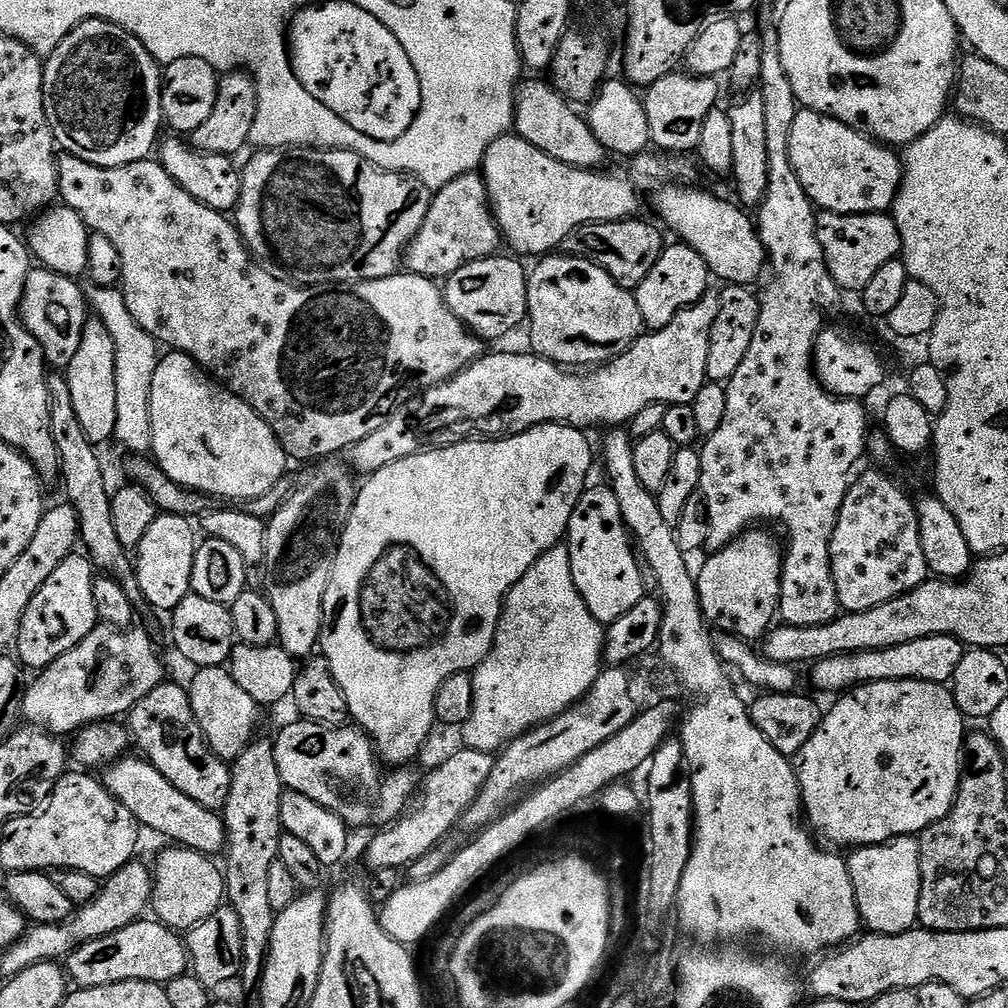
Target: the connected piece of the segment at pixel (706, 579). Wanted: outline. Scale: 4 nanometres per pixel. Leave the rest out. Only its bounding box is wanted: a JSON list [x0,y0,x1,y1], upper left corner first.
[695,526,784,642]

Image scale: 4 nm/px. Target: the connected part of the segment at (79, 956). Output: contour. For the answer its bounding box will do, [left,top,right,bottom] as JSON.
[66,918,190,989]

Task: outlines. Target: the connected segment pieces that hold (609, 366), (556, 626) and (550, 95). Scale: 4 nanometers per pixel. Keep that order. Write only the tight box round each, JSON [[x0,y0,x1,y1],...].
[[350,290,720,478],[462,543,605,754],[515,76,606,169]]

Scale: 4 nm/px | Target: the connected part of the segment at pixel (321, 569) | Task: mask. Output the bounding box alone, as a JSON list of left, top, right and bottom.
[262,458,357,658]

